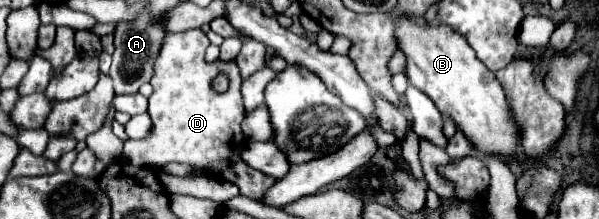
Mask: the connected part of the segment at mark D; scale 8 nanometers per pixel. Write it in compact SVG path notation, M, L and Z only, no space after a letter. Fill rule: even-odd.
M188 29L182 33L166 33L166 41L162 43L162 53L158 53L158 61L154 61L154 77L150 79L152 85L152 95L150 95L150 105L148 105L148 115L152 117L154 125L152 131L140 139L140 141L126 141L122 151L122 159L138 166L161 166L178 161L178 163L190 163L196 170L196 174L204 176L209 174L220 175L226 181L232 181L240 187L240 193L250 197L250 199L260 199L264 191L274 185L274 177L266 177L264 173L258 173L256 169L250 169L242 159L240 151L236 149L236 135L242 135L240 123L244 119L244 107L242 107L242 95L240 95L240 73L234 61L222 63L206 63L204 51L208 47L208 37L202 29ZM216 75L226 75L228 77L228 93L216 93L212 89L212 79Z

